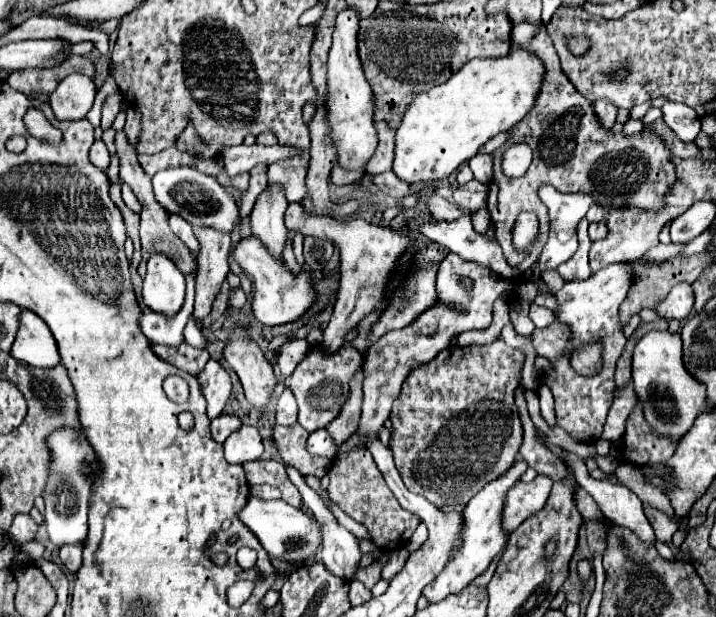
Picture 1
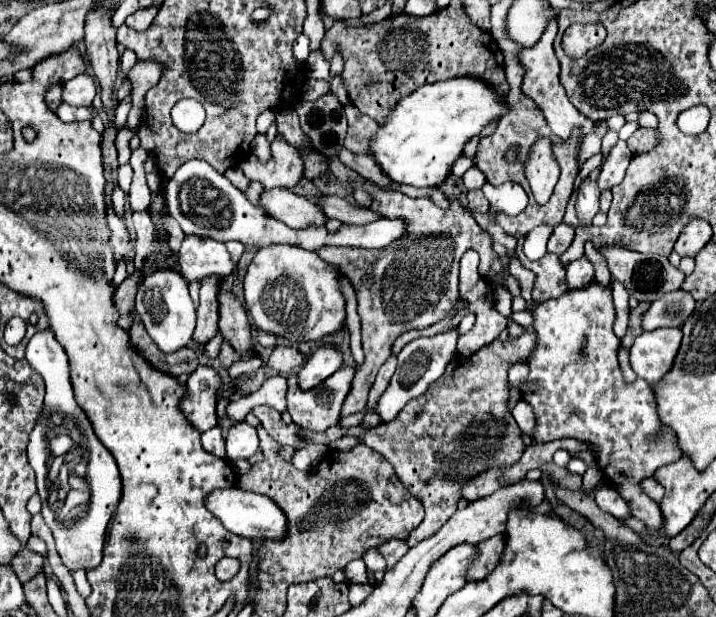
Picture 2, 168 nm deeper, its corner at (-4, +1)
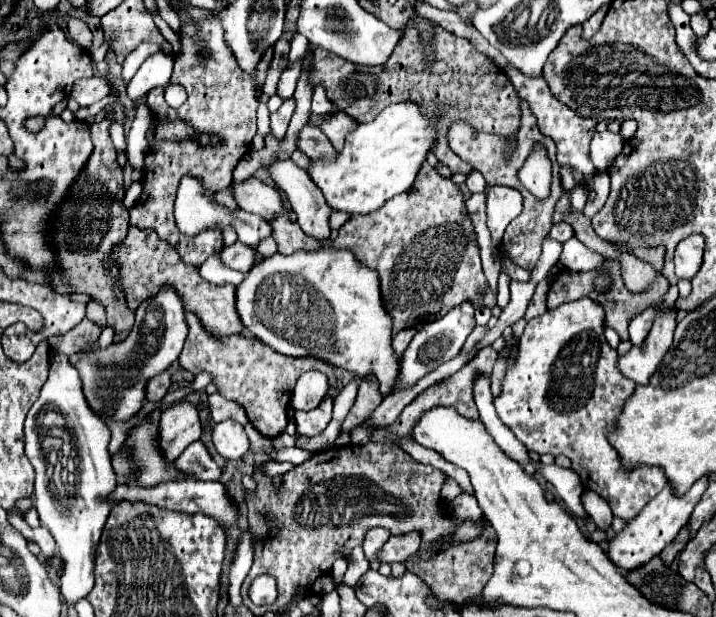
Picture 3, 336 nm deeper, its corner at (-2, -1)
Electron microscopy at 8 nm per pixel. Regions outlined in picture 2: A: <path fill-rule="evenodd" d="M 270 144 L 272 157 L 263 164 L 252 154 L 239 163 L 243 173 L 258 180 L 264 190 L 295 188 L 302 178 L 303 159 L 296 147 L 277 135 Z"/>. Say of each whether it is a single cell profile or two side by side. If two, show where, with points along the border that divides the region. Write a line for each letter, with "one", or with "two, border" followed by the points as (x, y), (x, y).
A: one

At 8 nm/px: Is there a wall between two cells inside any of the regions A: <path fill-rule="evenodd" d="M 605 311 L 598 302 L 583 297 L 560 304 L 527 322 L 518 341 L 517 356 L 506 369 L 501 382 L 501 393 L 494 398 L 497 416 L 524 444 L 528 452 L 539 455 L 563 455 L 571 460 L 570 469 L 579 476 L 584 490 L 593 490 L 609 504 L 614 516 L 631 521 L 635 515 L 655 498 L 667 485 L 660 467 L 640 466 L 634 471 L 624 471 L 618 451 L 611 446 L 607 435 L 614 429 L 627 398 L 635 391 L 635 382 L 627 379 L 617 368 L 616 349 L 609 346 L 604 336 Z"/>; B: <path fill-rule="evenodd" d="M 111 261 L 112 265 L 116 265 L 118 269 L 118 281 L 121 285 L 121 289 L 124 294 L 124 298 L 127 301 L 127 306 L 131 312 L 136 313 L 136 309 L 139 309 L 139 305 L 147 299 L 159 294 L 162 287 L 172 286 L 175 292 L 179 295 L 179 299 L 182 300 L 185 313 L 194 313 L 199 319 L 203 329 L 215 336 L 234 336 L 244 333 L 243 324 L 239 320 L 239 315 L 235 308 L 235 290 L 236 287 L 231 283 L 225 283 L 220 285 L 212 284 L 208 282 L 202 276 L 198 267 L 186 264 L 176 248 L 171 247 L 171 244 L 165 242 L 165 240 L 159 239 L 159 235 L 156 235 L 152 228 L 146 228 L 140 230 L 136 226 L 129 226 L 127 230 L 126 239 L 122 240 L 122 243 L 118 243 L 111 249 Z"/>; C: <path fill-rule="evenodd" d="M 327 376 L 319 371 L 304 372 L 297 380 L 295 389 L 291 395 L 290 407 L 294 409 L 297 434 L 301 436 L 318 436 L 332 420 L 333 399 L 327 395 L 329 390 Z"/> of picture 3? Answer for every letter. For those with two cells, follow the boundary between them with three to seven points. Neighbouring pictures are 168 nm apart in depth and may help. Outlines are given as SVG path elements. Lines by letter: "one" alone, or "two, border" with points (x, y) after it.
A: one
B: one
C: two, border (326, 394), (310, 410), (294, 411)

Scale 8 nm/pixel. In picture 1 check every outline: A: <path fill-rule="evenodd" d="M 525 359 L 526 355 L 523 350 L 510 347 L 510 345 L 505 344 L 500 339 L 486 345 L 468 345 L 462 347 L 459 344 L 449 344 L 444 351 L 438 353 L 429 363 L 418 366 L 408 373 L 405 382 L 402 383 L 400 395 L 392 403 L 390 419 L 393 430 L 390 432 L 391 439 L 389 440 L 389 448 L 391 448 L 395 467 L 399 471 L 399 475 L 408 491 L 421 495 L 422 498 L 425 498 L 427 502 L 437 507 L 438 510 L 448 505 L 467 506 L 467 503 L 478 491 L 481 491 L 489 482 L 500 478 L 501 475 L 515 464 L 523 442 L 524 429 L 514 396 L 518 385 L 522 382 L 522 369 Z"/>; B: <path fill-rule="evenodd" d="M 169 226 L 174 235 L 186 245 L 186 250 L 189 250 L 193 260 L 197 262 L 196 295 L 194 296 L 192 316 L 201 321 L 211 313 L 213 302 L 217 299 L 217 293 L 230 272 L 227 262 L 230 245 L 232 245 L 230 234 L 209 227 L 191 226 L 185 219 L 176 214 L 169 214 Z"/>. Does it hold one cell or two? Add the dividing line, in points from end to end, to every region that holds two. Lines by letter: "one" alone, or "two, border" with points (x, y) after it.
A: one
B: two, border (192, 226), (192, 231), (200, 244), (196, 260)

